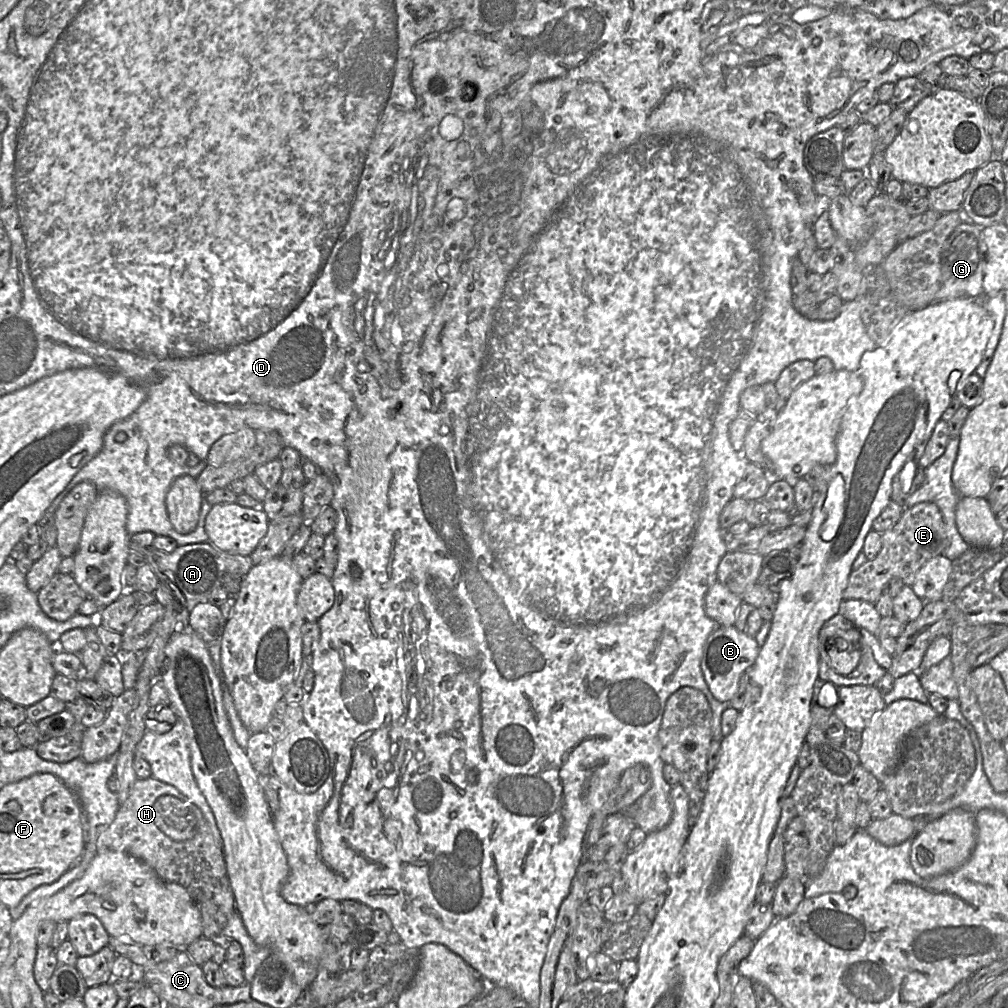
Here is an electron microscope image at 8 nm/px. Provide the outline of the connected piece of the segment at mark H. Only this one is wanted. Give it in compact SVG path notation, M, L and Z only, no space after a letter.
M149 778L146 780L137 780L131 795L121 805L112 824L98 837L96 841L96 848L98 854L104 854L110 851L116 851L116 852L123 852L135 858L138 858L144 861L145 863L147 863L162 879L169 882L178 883L182 887L184 887L189 893L189 895L191 896L192 900L194 901L194 903L196 904L200 912L202 935L206 938L209 939L217 938L221 930L227 923L229 916L233 911L235 911L234 894L227 875L226 863L225 863L222 847L217 846L214 837L211 833L211 830L209 829L199 807L196 806L194 803L192 803L187 797L185 797L183 794L181 794L176 788L174 788L171 785L162 783L161 781L156 780L154 778Z

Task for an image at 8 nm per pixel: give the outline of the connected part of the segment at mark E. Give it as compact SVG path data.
M931 502L915 504L906 508L899 521L881 534L881 540L882 547L877 556L851 571L843 599L861 599L874 604L883 587L895 577L901 579L904 585L911 586L917 570L931 558L942 554L947 546L942 513Z

